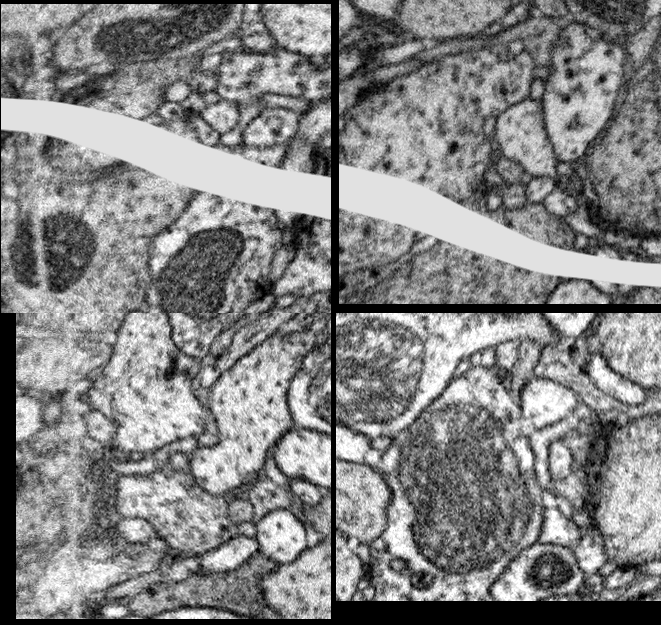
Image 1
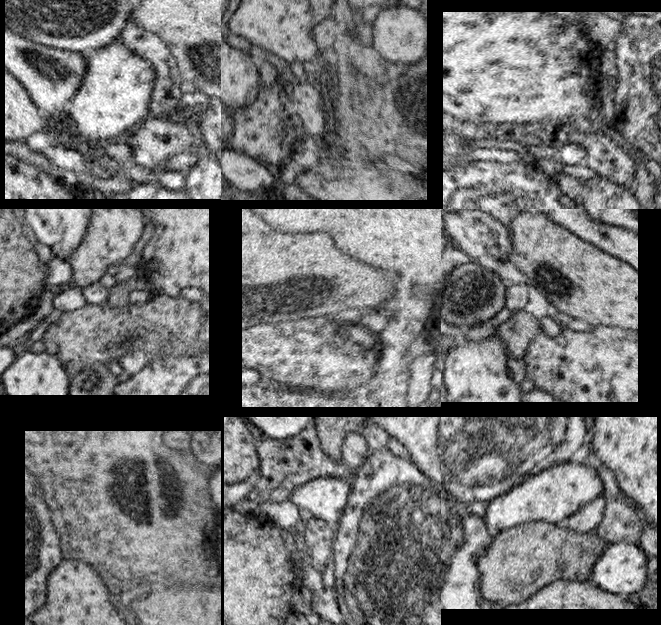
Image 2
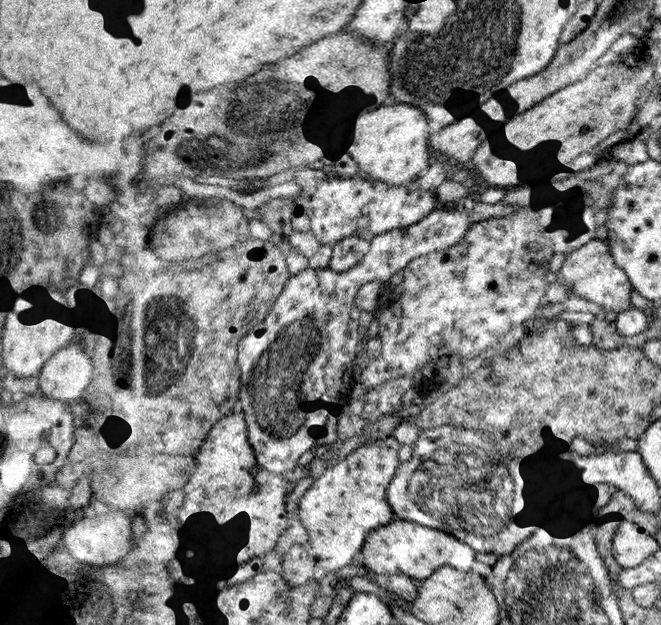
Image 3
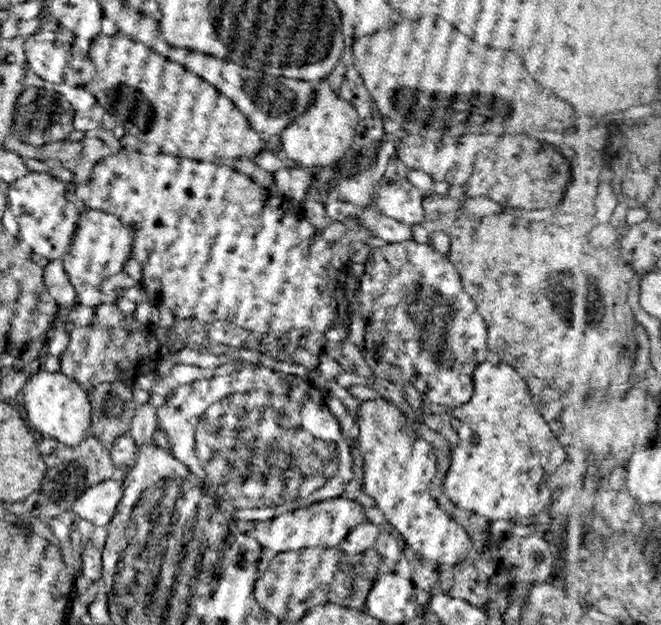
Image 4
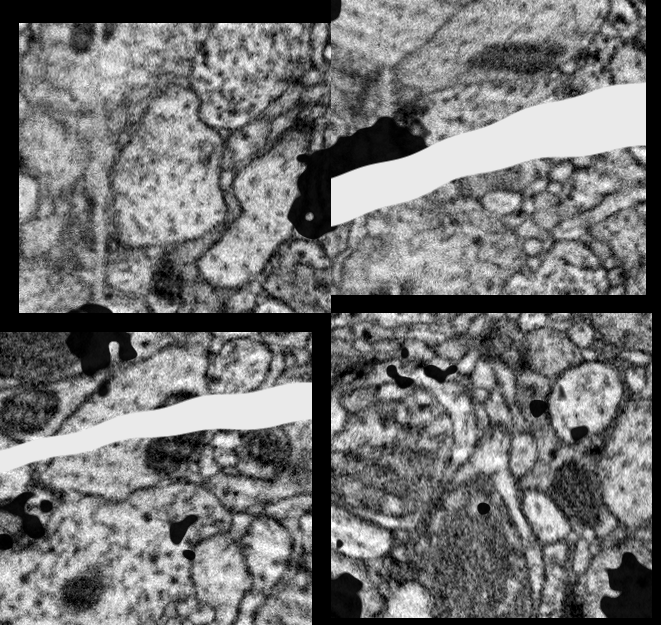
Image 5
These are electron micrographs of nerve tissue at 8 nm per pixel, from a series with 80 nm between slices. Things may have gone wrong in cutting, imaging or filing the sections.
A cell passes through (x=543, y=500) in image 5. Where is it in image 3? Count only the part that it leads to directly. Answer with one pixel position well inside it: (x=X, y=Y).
(x=632, y=546)

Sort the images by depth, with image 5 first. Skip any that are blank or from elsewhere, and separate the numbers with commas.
5, 4, 2, 1, 3

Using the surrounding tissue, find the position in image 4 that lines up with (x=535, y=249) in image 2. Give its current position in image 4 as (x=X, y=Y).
(x=110, y=70)

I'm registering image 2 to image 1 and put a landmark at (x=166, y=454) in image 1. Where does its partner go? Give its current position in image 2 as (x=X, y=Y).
(x=272, y=59)

